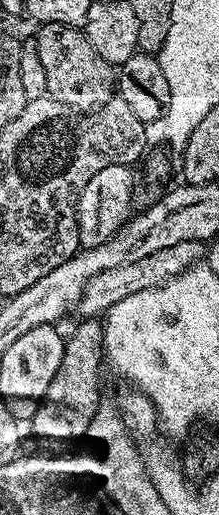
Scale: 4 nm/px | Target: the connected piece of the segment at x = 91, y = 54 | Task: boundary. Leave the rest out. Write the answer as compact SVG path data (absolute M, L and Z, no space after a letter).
M40 23L36 27L39 61L47 75L48 97L62 102L70 111L88 116L102 110L115 97L115 68L87 40L84 29L67 24Z

